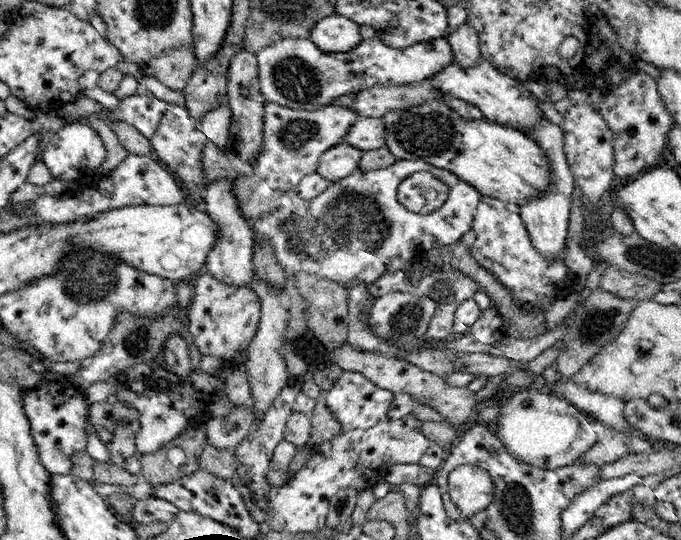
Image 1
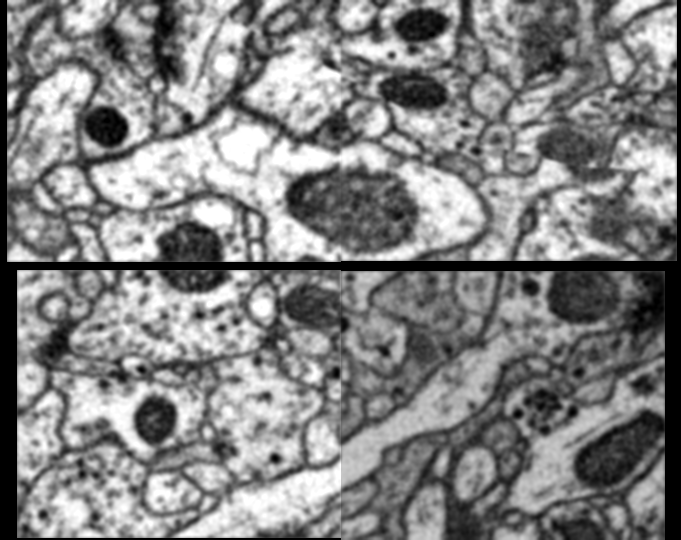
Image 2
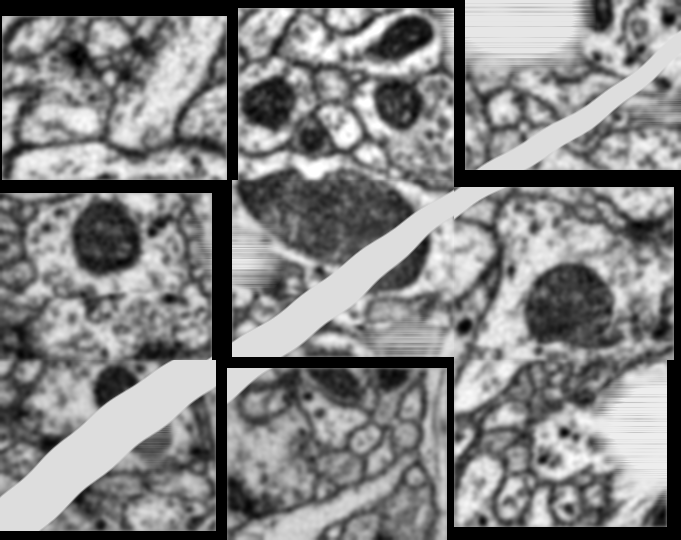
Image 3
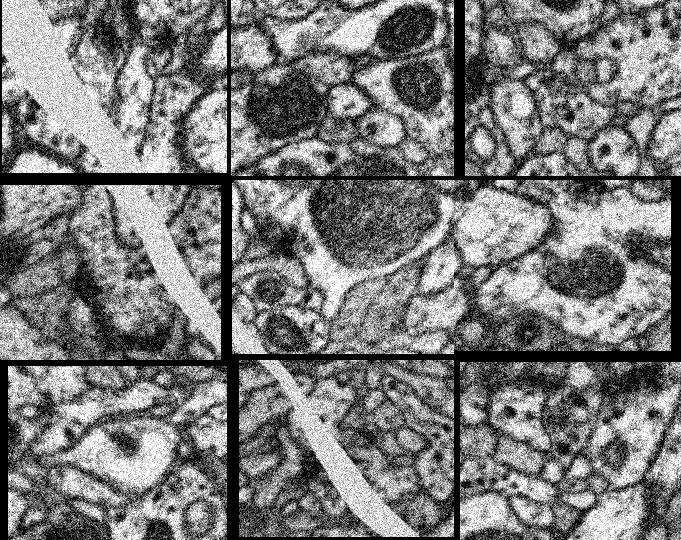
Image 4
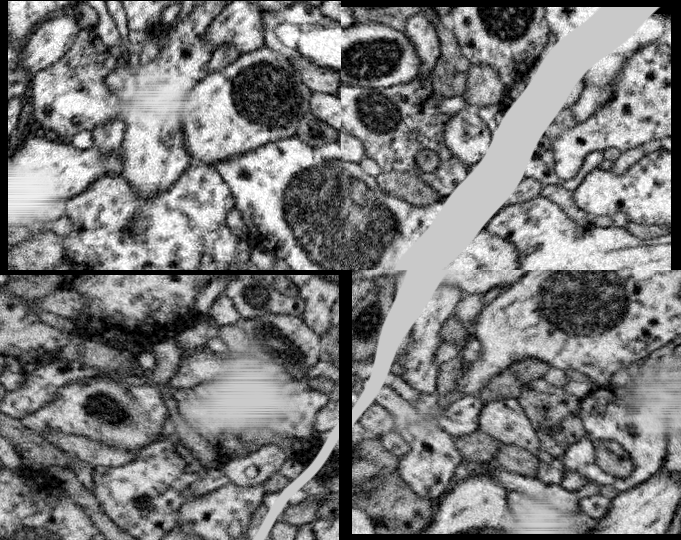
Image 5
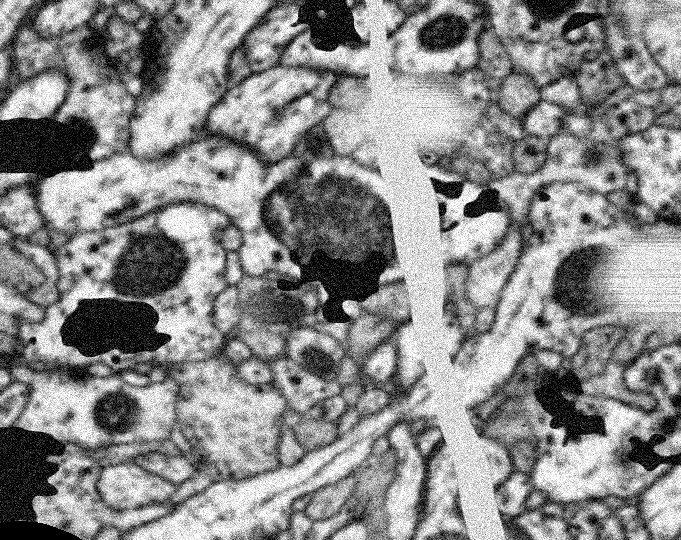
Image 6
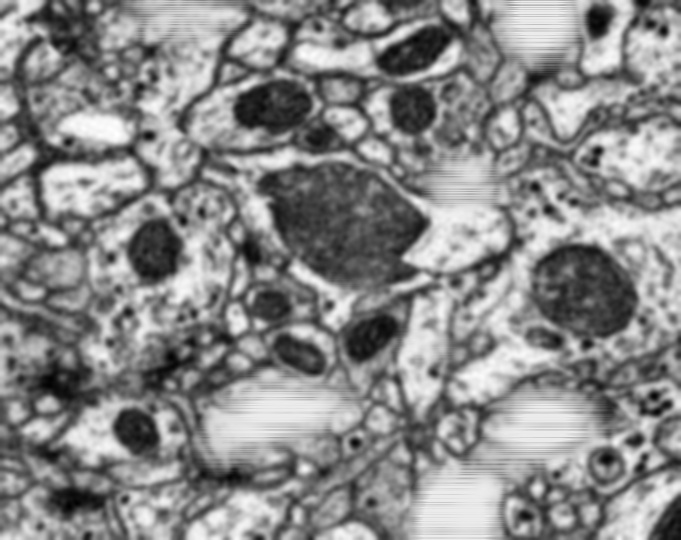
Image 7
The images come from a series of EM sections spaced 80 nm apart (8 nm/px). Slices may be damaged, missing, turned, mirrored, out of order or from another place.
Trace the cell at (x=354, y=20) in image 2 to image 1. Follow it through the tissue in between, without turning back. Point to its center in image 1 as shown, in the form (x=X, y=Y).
(x=335, y=34)

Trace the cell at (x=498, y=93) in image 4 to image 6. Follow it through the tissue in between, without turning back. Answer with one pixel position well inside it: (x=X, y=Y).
(x=544, y=122)

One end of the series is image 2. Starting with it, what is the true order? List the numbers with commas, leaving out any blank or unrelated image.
2, 6, 3, 7, 5, 4, 1

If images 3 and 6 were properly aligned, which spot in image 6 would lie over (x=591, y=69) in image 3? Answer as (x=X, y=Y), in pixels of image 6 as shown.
(x=615, y=81)

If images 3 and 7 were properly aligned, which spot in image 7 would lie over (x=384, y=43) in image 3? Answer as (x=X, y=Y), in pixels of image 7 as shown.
(x=413, y=49)

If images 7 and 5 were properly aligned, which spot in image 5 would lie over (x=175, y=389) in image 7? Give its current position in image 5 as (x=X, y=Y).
(x=153, y=371)

